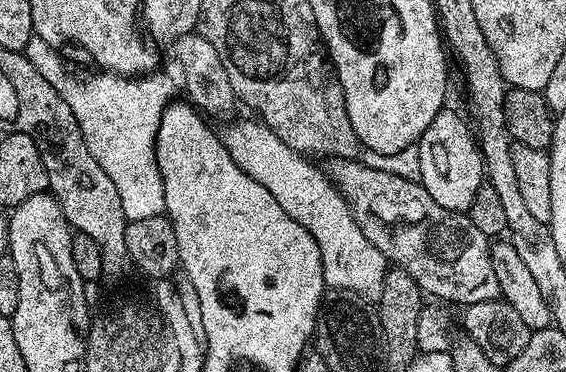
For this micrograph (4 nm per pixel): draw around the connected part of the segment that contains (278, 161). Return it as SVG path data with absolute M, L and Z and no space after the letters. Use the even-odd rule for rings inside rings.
M250 118L232 123L226 134L221 135L222 145L234 163L252 176L256 184L264 184L264 188L276 196L276 204L280 204L280 208L284 208L284 212L288 212L288 216L292 216L292 220L316 240L327 287L356 292L369 300L378 299L388 269L386 257L372 240L368 240L368 236L364 236L364 232L360 232L360 224L356 224L350 205L338 187L330 183L319 167L317 170L310 163L313 161L307 155L288 148L272 128Z

